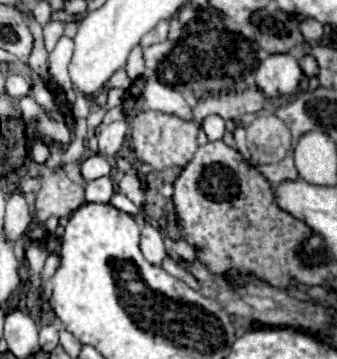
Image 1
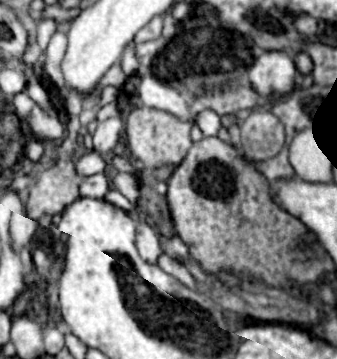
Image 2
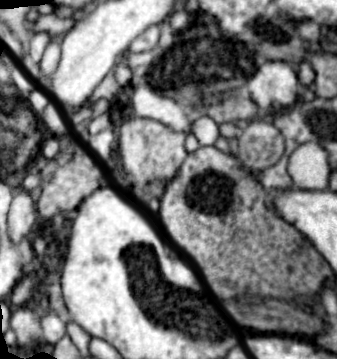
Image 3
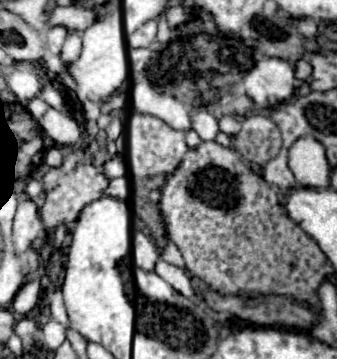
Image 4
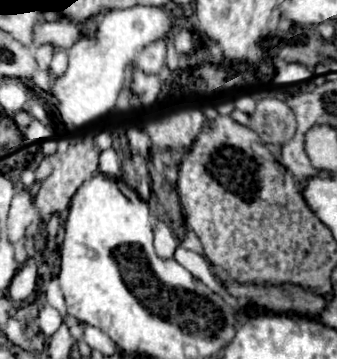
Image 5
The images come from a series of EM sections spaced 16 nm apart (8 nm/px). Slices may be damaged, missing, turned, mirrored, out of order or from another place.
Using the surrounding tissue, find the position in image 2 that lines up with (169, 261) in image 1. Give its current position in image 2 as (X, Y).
(163, 257)

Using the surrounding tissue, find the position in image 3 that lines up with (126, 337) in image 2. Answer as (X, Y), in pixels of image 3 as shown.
(132, 327)

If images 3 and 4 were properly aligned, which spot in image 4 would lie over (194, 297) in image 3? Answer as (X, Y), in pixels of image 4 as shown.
(171, 309)

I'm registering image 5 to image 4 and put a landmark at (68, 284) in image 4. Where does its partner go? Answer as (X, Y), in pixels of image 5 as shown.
(64, 270)

